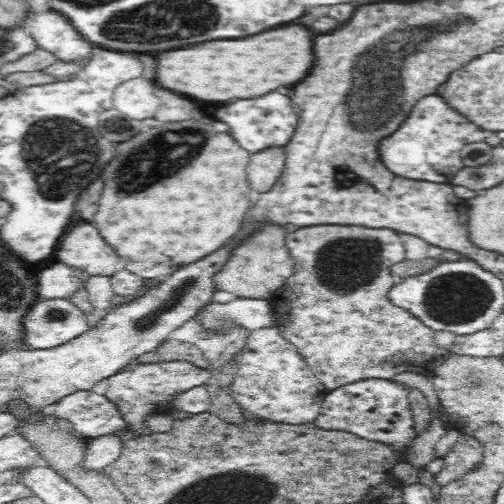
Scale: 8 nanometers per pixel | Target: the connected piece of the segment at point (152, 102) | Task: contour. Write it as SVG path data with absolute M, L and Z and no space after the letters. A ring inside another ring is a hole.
M130 79L113 90L112 107L125 119L144 120L154 116L158 109L158 100L152 94L154 86L150 80Z

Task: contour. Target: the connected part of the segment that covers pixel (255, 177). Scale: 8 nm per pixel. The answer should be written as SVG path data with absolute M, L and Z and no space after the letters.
M266 150L250 158L246 168L248 184L254 192L268 192L284 170L284 154L282 150Z

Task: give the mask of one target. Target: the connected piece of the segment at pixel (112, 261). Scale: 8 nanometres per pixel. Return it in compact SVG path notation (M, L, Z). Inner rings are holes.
M88 223L66 230L54 256L58 264L70 271L78 270L91 277L110 278L125 270L120 258L103 244L98 232Z

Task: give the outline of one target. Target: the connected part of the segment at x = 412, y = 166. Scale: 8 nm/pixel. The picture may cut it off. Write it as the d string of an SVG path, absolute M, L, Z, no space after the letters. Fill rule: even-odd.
M441 94L422 97L407 118L390 138L381 141L382 162L394 174L404 178L450 184L454 173L464 167L460 151L464 145L486 138L487 131L454 109Z

